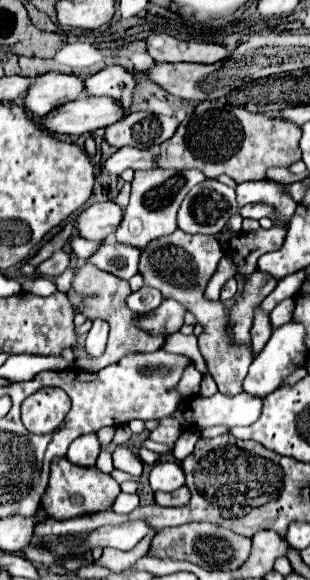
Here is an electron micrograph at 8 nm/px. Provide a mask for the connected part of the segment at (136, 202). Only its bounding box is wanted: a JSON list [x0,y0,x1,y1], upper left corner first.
[115,168,205,250]

